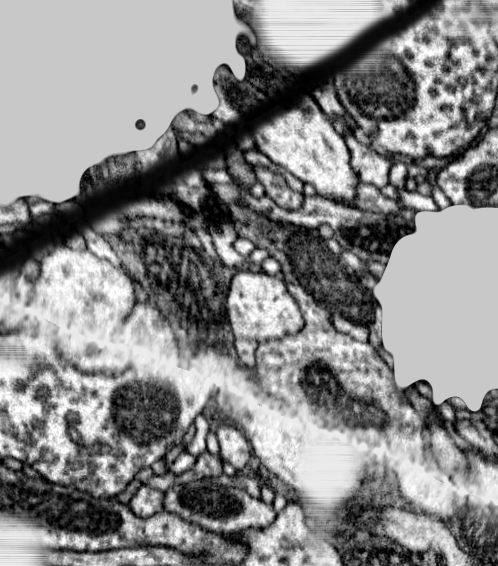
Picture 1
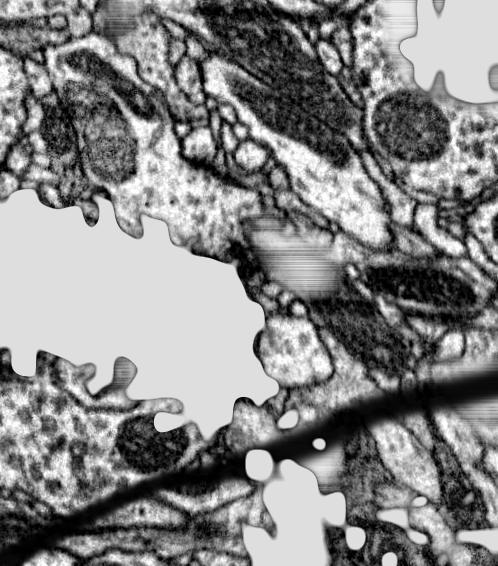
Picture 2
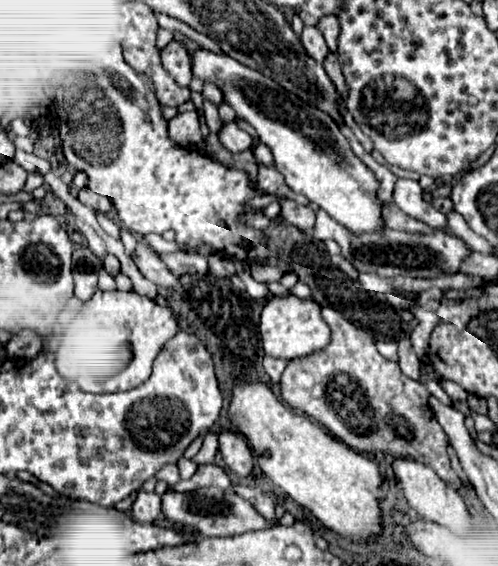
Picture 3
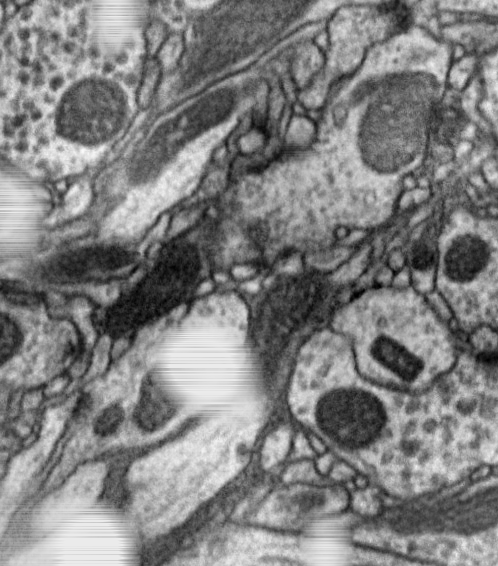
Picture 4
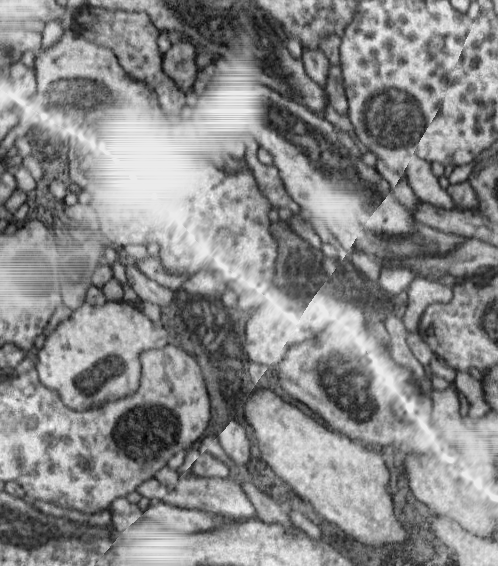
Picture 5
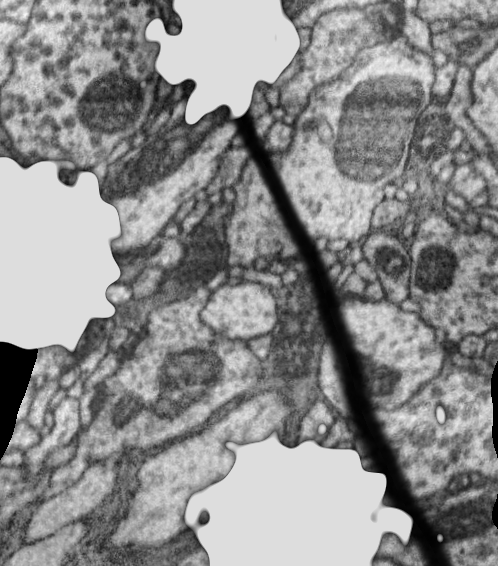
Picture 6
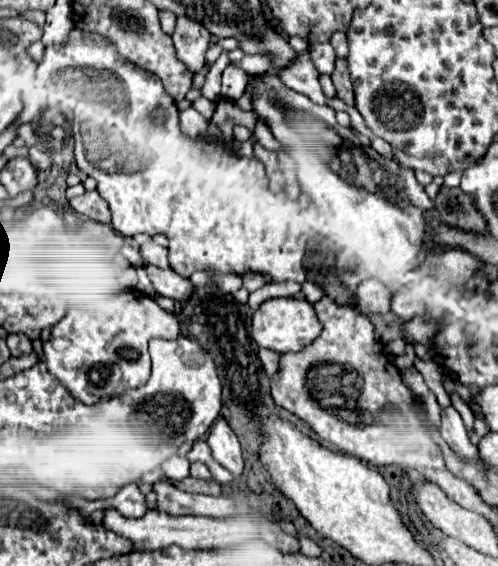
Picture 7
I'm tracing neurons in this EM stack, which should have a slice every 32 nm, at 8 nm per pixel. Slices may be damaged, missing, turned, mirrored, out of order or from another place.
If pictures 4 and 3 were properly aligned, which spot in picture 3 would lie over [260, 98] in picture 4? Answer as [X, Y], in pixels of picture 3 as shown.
[225, 94]

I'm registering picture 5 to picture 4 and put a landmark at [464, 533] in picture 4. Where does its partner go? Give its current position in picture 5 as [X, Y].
[31, 549]

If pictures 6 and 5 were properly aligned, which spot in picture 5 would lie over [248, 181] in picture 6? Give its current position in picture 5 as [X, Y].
[256, 196]

